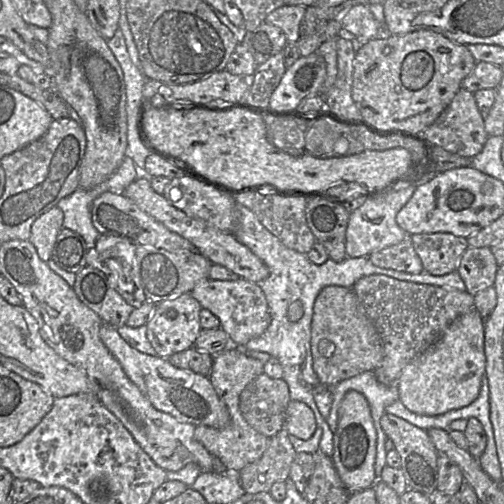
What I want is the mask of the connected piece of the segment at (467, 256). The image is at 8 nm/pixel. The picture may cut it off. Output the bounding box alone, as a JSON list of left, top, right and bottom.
[457,248,499,296]

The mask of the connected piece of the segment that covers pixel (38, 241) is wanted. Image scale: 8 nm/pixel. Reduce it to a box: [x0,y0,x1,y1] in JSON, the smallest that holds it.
[29,206,63,260]

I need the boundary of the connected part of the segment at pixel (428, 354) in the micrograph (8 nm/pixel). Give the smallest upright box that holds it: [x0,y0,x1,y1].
[397,310,485,416]

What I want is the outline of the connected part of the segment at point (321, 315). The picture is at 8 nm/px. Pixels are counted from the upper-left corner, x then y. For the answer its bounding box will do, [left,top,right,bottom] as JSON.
[311,286,382,387]

